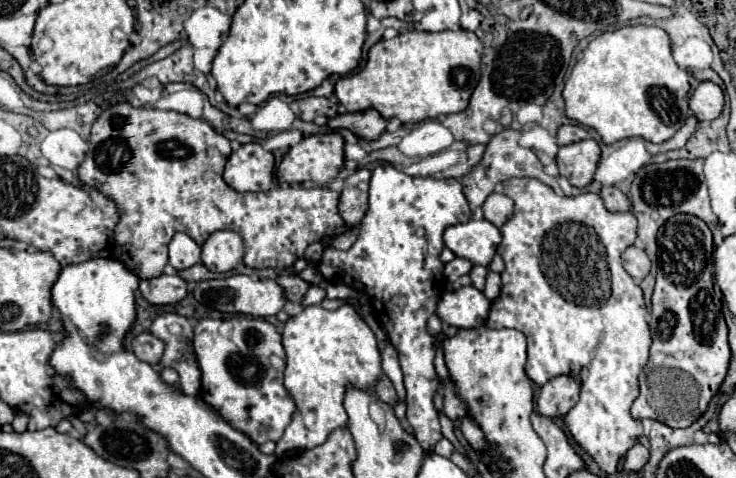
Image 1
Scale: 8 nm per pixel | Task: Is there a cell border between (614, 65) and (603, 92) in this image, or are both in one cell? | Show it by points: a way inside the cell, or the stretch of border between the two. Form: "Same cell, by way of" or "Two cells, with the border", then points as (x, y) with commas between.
Same cell, by way of (611, 80)

